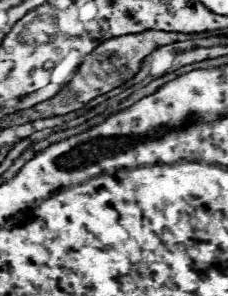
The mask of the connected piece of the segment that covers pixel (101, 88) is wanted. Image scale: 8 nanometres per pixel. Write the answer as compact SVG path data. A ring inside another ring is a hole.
M148 30L148 32L140 32L140 34L126 34L126 36L110 38L102 44L98 44L94 48L94 52L90 52L84 58L76 76L72 78L74 94L72 94L72 90L60 90L52 98L52 116L62 116L62 114L70 114L74 110L80 110L92 98L96 98L100 94L106 94L106 92L114 90L116 86L122 86L124 82L132 80L138 74L138 70L142 66L142 60L150 52L154 52L156 48L160 48L164 44L168 44L168 32L158 32L158 30ZM94 72L96 72L96 76L94 76Z

